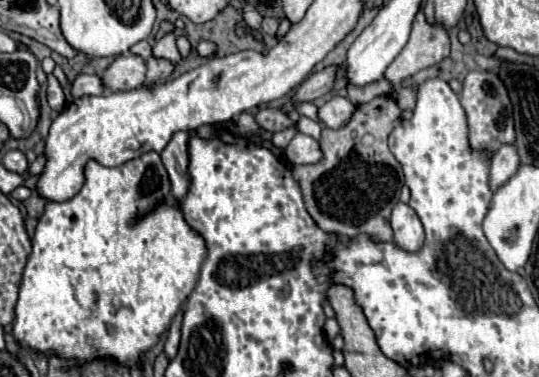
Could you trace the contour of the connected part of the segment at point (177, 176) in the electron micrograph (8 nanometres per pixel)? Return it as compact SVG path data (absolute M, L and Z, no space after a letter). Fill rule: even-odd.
M177 131L167 147L161 151L161 161L169 173L171 193L177 201L181 201L183 193L187 193L189 177L187 177L187 131Z

